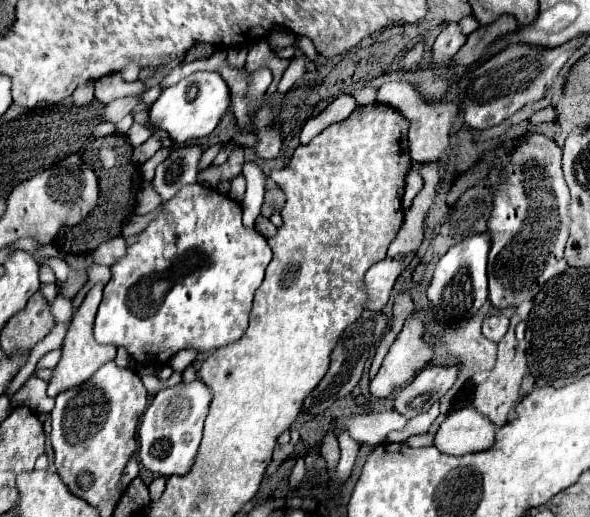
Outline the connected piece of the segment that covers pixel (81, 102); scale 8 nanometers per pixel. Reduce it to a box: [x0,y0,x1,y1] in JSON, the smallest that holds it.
[72,82,94,106]

